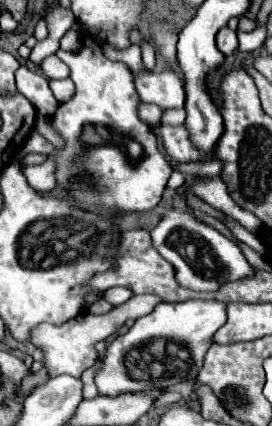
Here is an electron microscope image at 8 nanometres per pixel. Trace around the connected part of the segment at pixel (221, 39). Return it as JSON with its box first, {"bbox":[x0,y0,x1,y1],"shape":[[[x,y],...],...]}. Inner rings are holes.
{"bbox":[217,27,237,55],"shape":[[[223,27],[219,33],[217,33],[217,47],[223,55],[233,55],[237,51],[237,33],[231,31],[229,27]]]}

